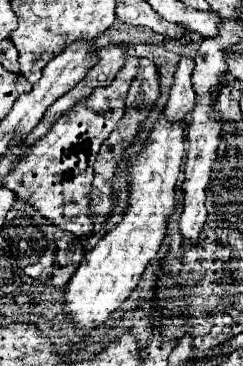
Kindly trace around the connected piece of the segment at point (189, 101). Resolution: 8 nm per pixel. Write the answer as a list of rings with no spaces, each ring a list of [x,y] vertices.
[[[182,55],[174,73],[174,85],[170,87],[170,99],[164,107],[164,113],[170,121],[182,121],[194,109],[196,93],[192,87],[192,57]]]

